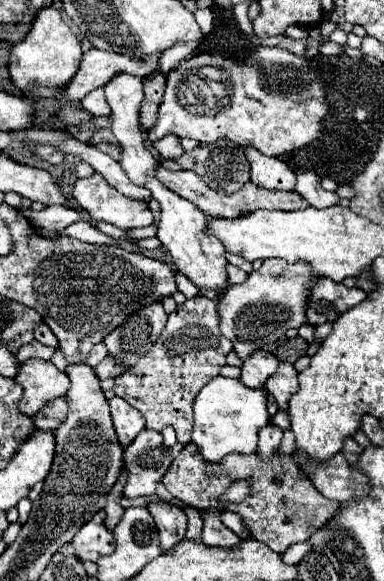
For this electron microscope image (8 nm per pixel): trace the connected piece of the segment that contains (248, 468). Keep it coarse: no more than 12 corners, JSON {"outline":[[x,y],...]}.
{"outline":[[187,443],[163,477],[199,511],[227,503],[277,553],[307,541],[339,505],[291,455],[203,459]]}

